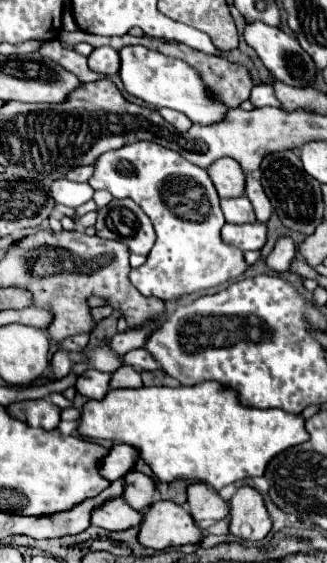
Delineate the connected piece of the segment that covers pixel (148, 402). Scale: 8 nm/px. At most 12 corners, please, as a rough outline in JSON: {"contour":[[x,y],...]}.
{"contour":[[216,381],[114,389],[82,437],[216,491],[310,439]]}

